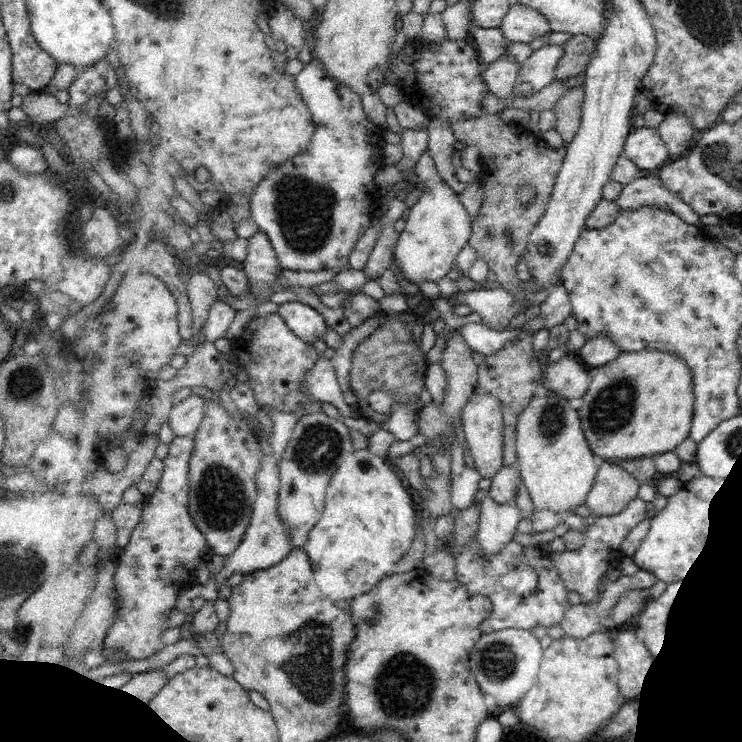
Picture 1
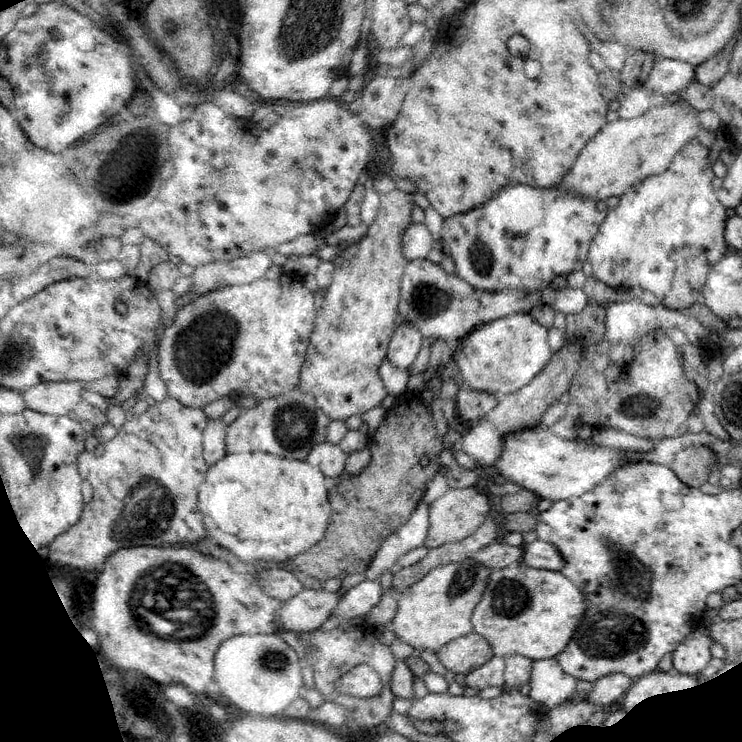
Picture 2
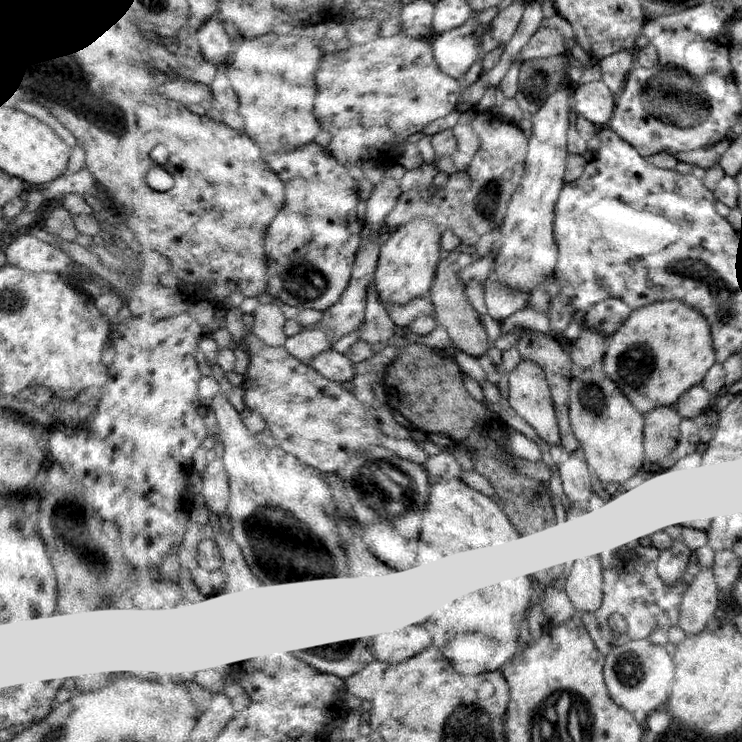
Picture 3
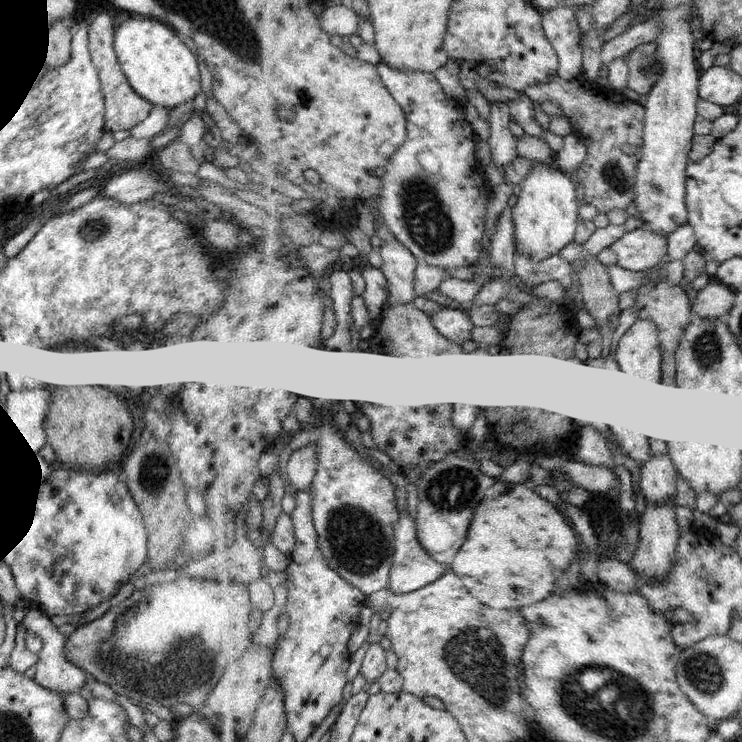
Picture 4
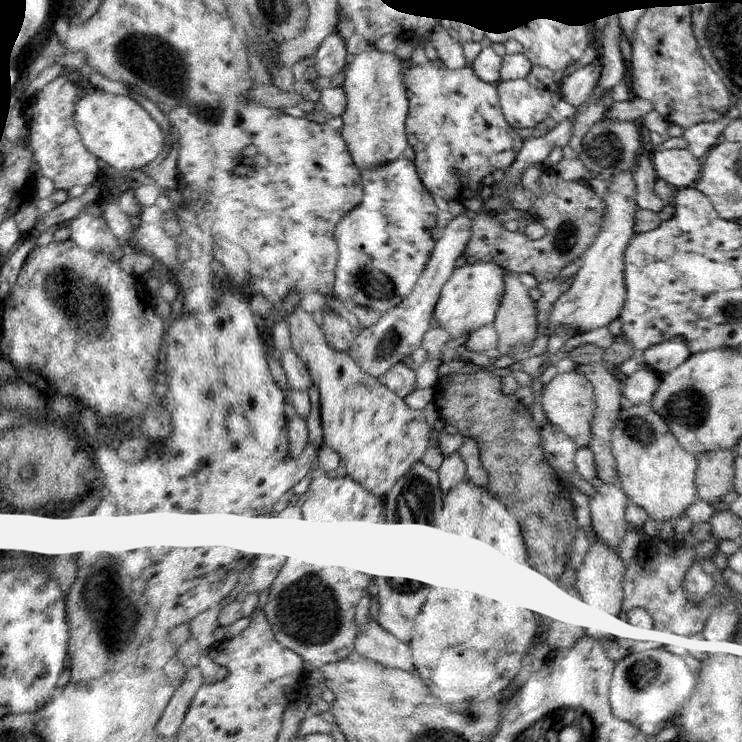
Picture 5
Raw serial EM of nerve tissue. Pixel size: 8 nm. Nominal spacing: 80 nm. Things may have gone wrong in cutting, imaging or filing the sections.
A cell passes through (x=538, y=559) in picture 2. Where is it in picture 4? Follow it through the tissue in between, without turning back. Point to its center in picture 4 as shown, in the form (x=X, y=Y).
(x=737, y=273)

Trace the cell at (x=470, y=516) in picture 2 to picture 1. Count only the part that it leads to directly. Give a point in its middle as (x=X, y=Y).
(x=482, y=422)

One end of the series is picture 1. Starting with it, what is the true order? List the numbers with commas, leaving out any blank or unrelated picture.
1, 4, 3, 5, 2

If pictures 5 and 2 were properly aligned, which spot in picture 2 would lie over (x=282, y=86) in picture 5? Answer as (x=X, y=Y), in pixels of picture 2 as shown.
(x=620, y=42)

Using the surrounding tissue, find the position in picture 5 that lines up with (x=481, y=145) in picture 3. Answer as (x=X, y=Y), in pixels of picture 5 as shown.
(x=547, y=196)

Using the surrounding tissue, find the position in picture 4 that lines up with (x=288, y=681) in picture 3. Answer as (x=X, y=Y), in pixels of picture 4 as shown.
(x=322, y=596)

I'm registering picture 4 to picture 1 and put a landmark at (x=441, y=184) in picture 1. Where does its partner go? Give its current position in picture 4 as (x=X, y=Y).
(x=535, y=149)

